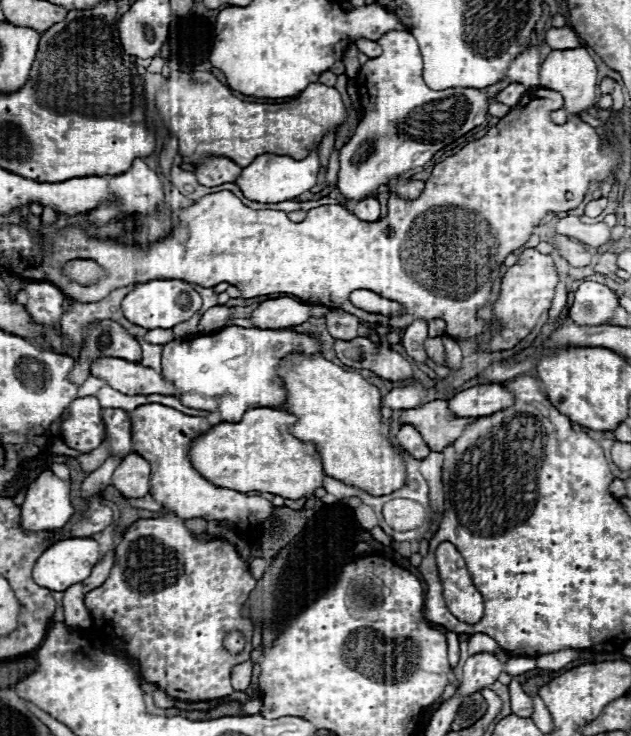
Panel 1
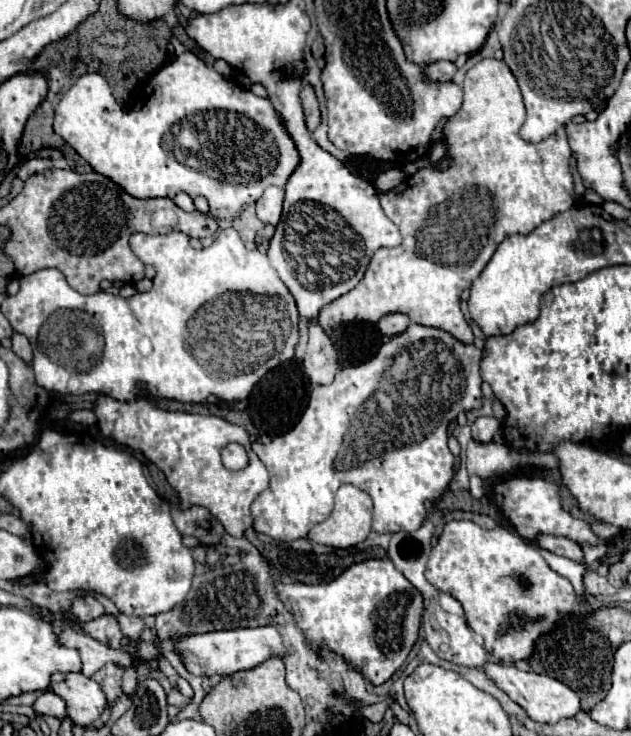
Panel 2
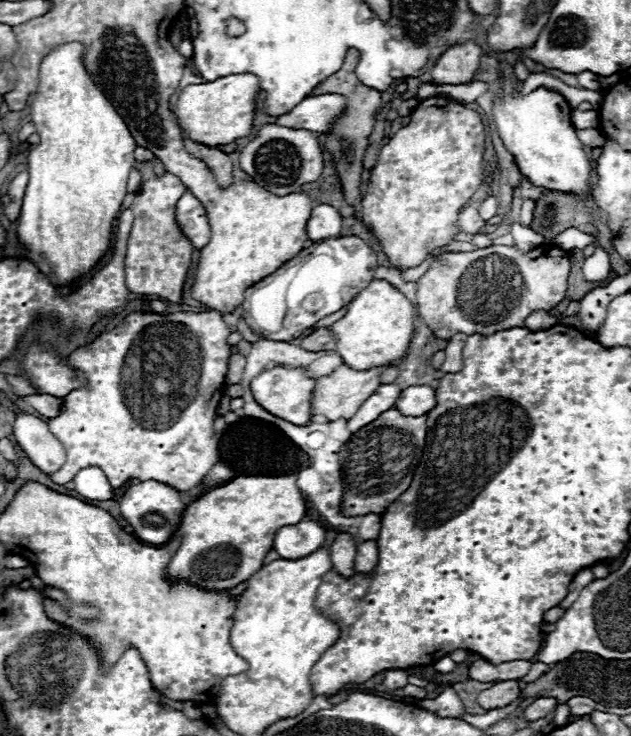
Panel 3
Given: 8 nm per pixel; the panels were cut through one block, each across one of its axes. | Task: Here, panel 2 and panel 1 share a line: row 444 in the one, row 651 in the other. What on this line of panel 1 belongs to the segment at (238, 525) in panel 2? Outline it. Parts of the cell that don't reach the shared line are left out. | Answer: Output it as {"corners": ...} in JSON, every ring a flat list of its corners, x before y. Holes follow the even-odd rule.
{"corners":[[162,510,162,516,158,518,140,518,136,520,124,534,122,542,116,546,114,550,116,558,114,558,114,566,112,566,112,572,108,576,108,580,90,590,86,596,84,596,84,604,86,608,90,610,90,614,94,618,104,618,104,620,110,620,112,622,112,628,114,628,114,636,118,638,118,644,114,644,114,648,118,648,120,652,128,654,130,658,134,658,138,664,140,664,140,676,146,680,146,682,154,682,158,688,162,688,166,694,170,694,172,698,178,698,178,700,194,700,194,702,206,702,206,700,214,700,214,698,224,698,224,696,230,696,234,690,230,686,230,672,236,664,242,664,246,660,250,660,250,652,252,652,252,642,246,644,246,648,238,654,238,656,230,656,224,648,222,648,222,630,252,630,254,624,248,616,242,616,242,606,244,602,248,600,248,594,254,590,256,586,256,578,250,574,250,568,248,564,242,560,242,556,236,552,236,548,224,540,208,540,208,542,202,542,198,540,184,524,184,520,180,520,172,510]]}

